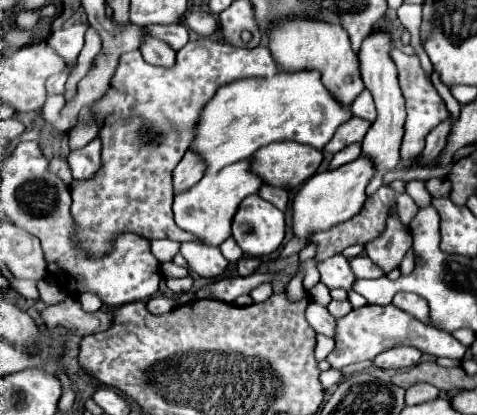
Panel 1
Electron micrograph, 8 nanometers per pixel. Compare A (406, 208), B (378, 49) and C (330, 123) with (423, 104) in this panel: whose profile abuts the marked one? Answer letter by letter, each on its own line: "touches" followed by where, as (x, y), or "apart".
A: apart
B: touches (403, 98)
C: apart

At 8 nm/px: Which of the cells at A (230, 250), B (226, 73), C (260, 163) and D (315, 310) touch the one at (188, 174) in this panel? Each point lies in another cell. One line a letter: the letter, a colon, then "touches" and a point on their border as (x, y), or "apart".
A: apart
B: touches (173, 169)
C: apart
D: apart

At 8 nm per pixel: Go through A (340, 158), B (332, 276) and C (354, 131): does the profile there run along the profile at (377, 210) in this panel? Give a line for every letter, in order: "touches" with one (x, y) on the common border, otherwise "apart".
A: apart
B: touches (329, 257)
C: apart

